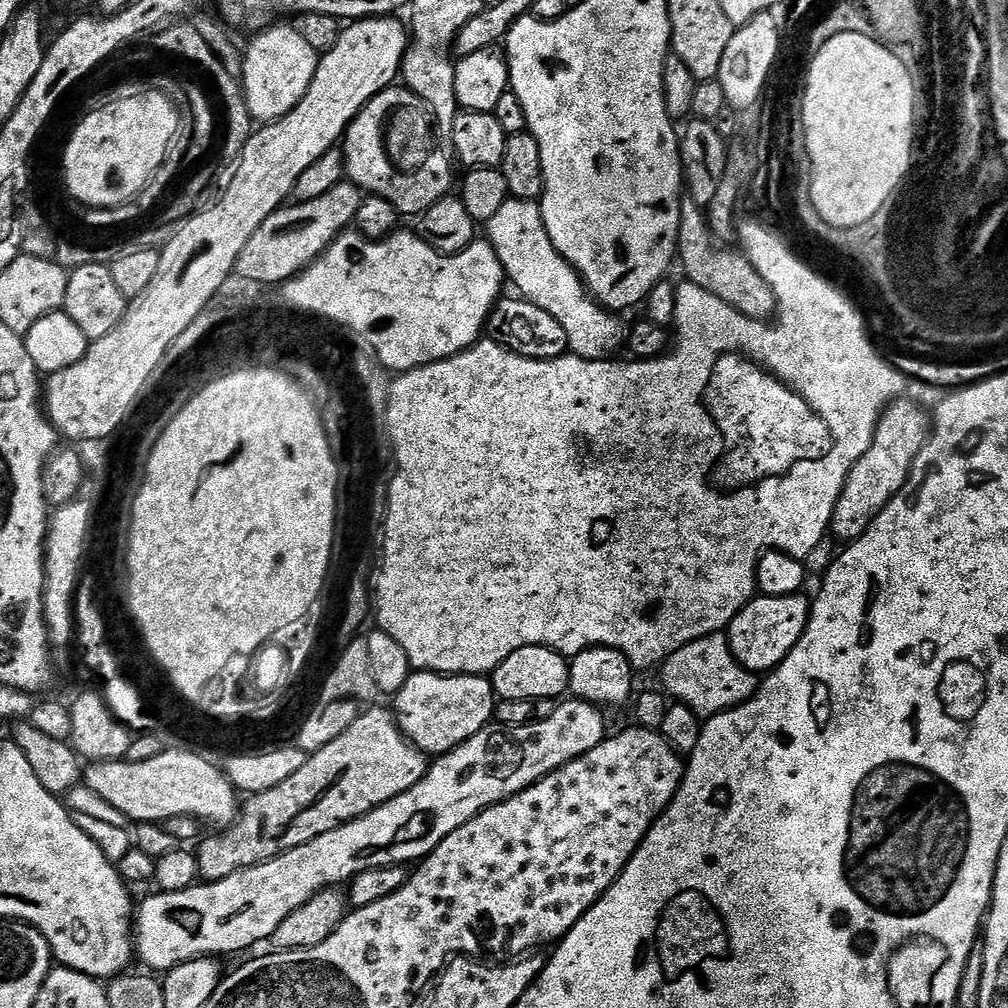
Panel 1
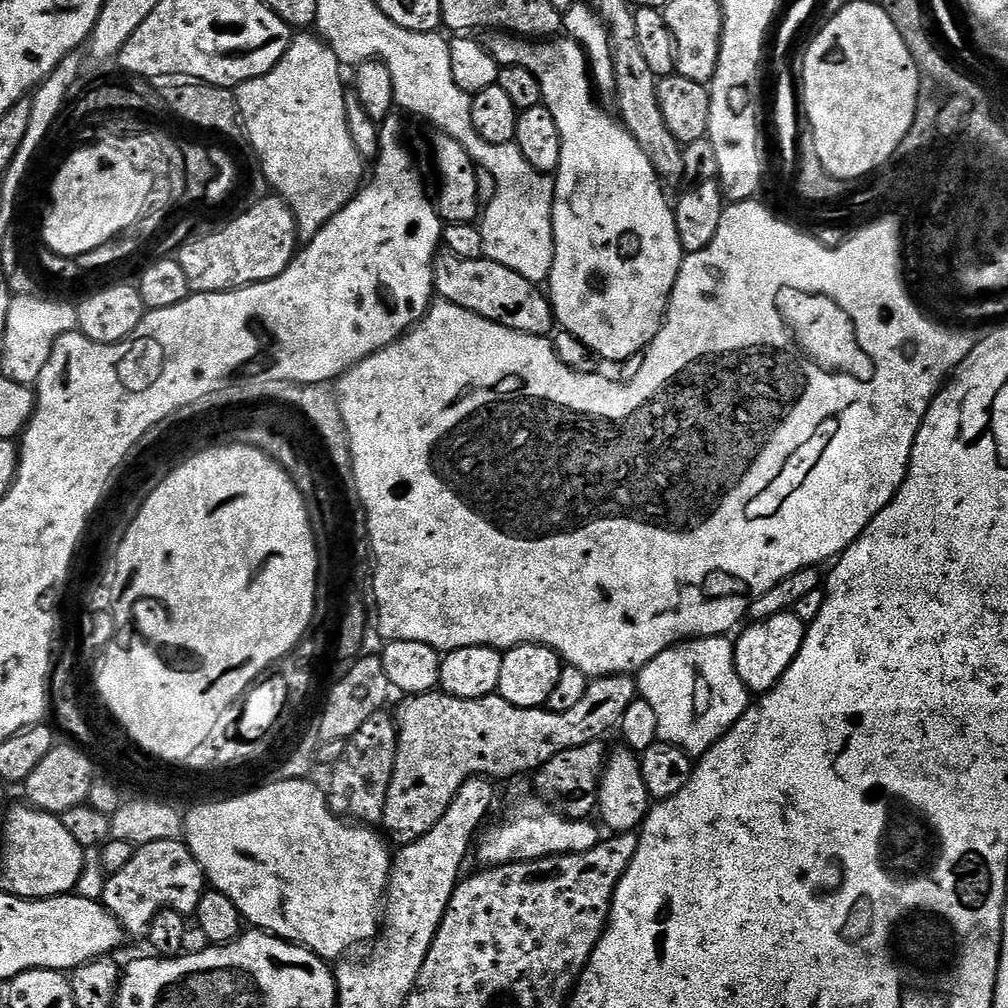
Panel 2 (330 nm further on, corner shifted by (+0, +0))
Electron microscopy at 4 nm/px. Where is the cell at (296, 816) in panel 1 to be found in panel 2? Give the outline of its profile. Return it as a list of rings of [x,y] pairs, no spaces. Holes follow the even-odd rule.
[[[631,675],[597,676],[586,690],[586,698],[574,706],[574,710],[552,712],[547,706],[542,708],[523,708],[506,702],[499,694],[482,698],[454,698],[442,690],[424,692],[420,696],[408,696],[398,715],[400,749],[396,755],[394,778],[388,791],[388,810],[386,813],[387,835],[391,843],[403,846],[422,838],[442,814],[454,802],[458,790],[472,776],[487,776],[501,782],[507,776],[520,776],[523,772],[535,773],[554,754],[562,750],[574,750],[574,746],[586,746],[590,742],[604,738],[608,731],[619,725],[622,714],[630,702],[638,699],[638,684]]]

